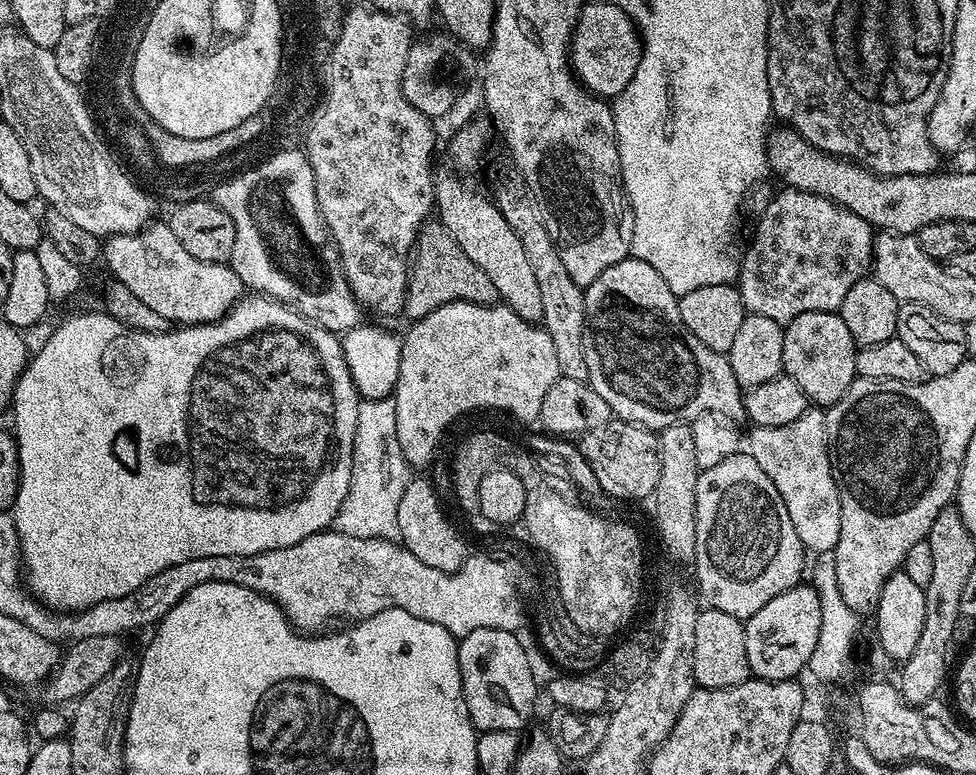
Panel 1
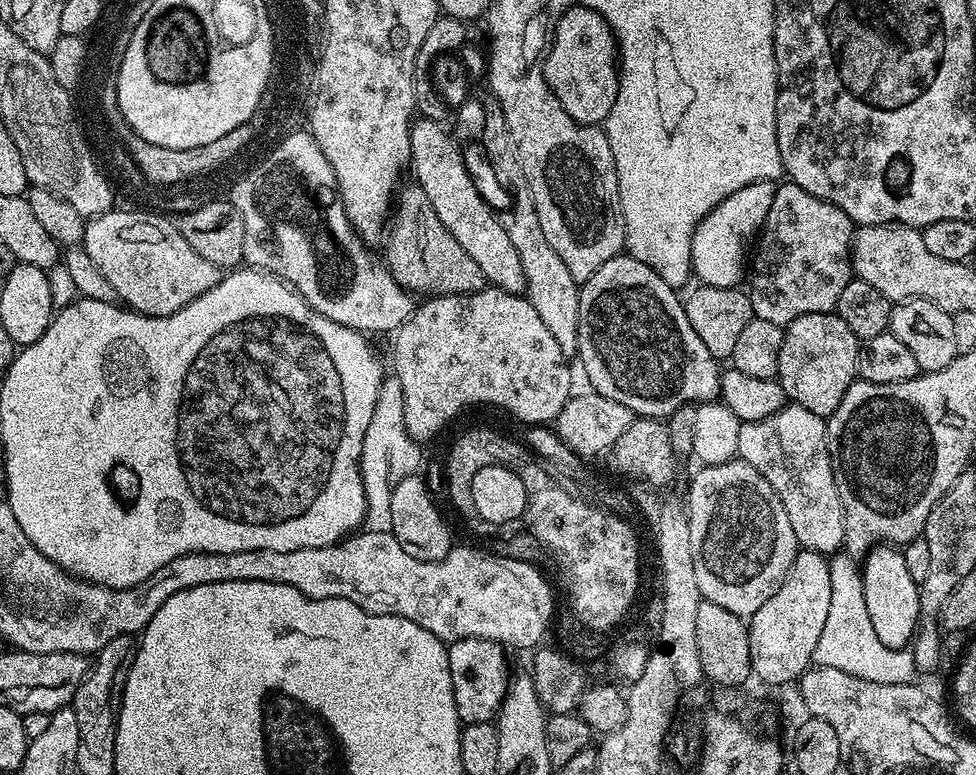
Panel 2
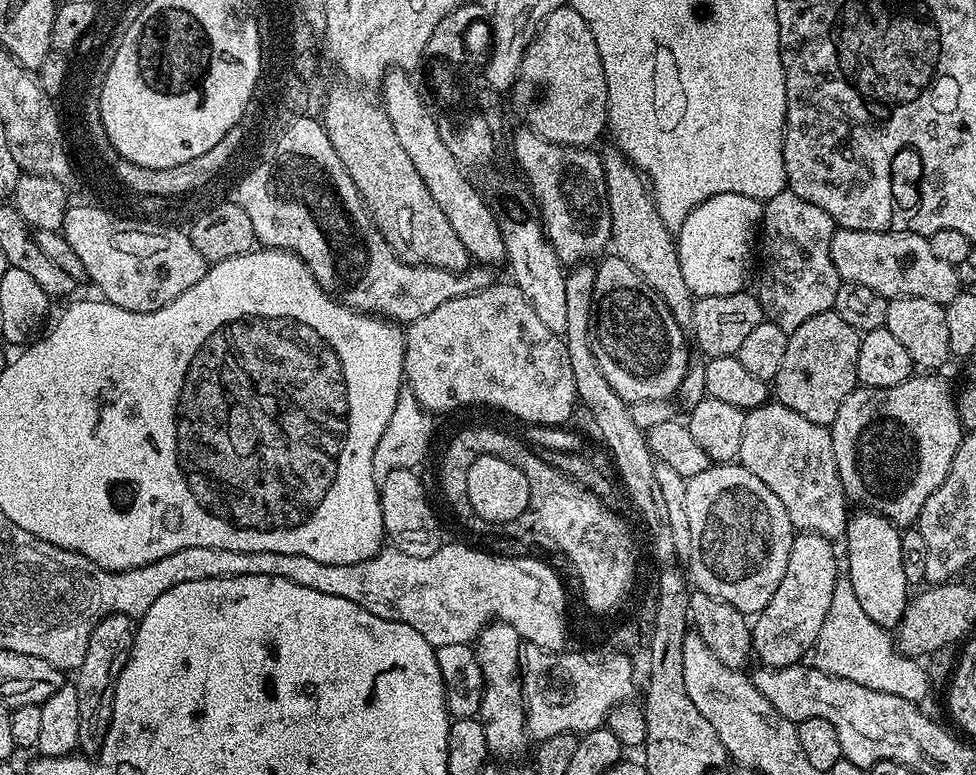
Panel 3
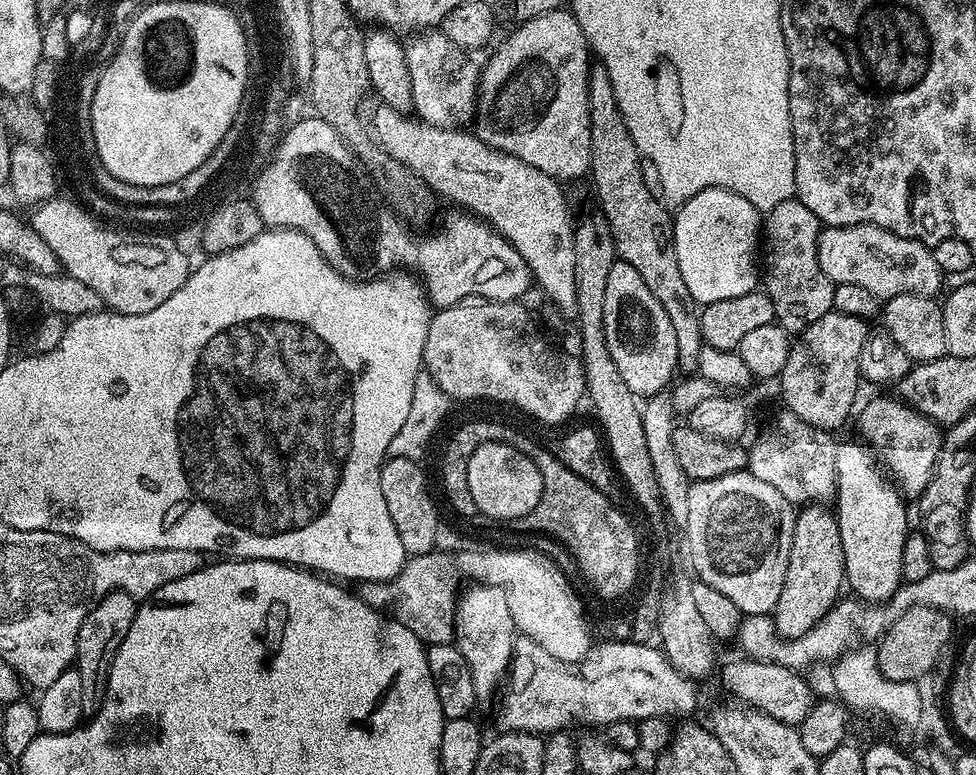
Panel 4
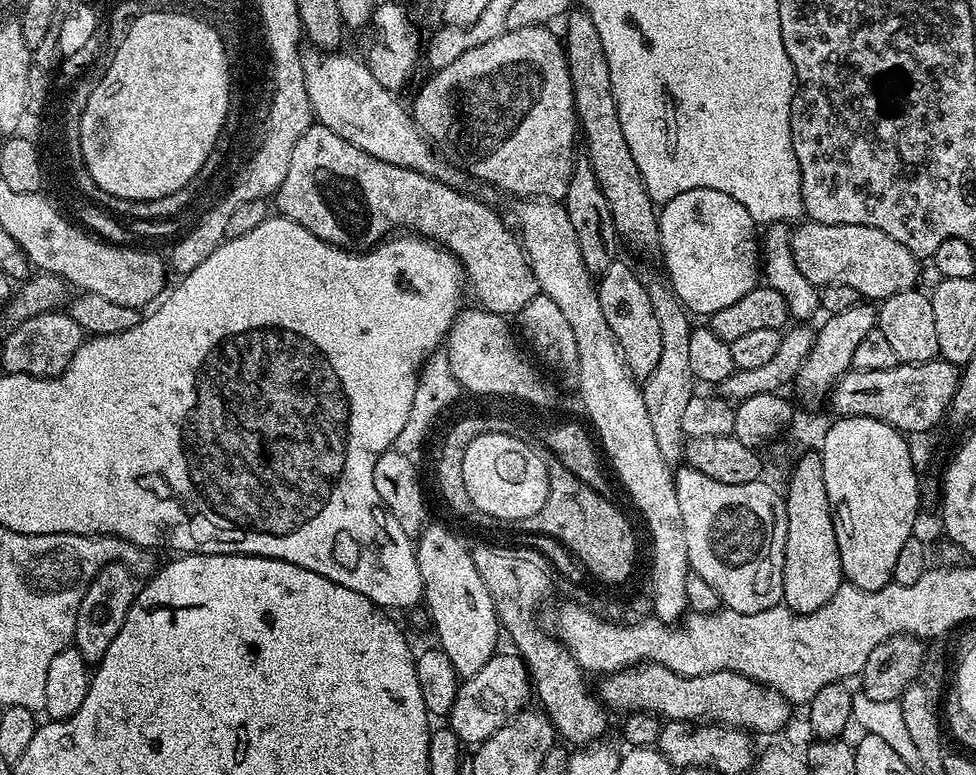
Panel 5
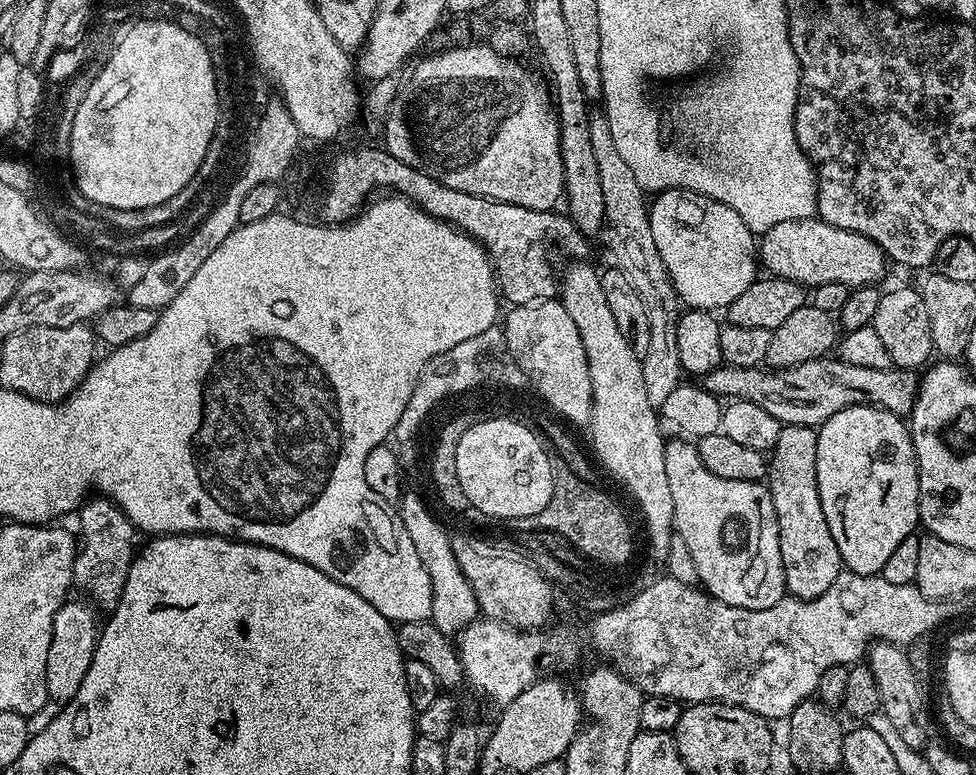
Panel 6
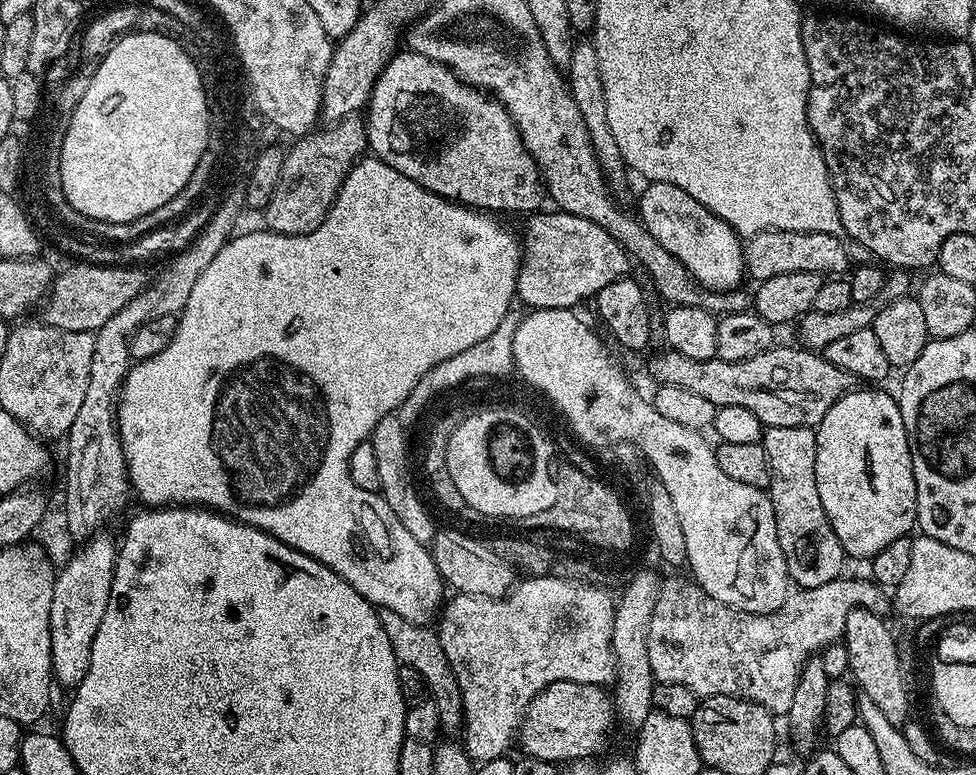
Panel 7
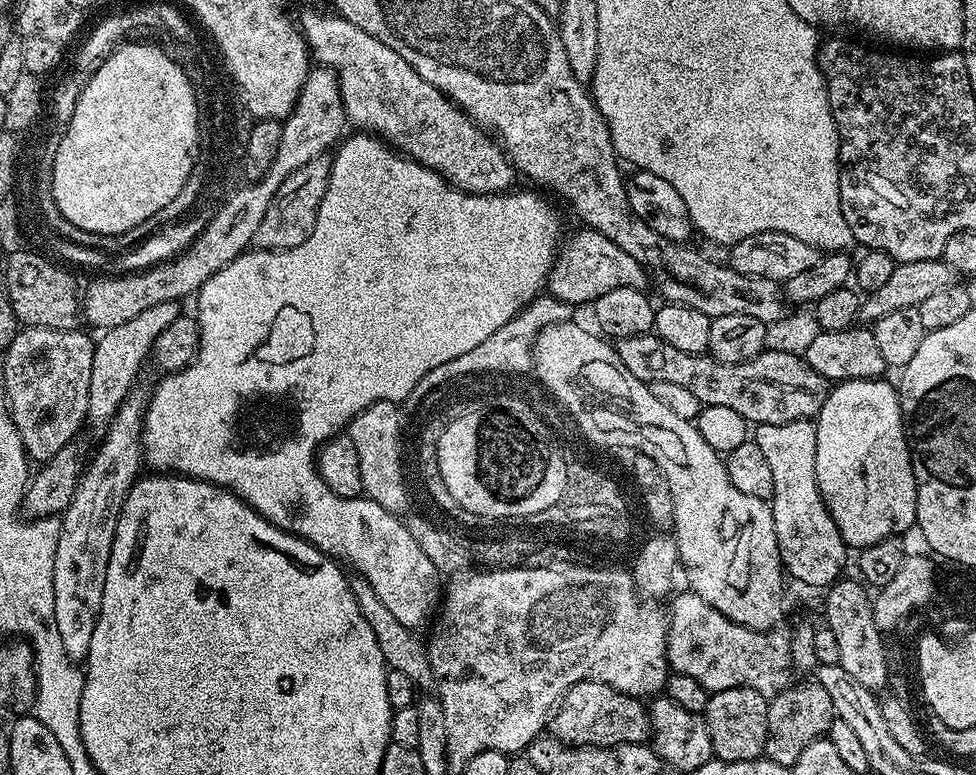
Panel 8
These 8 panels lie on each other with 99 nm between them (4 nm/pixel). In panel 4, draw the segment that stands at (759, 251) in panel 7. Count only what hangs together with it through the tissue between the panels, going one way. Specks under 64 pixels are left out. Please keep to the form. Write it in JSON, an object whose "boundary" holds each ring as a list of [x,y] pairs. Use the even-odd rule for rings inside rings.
{"boundary":[[[855,224],[849,228],[825,227],[816,243],[816,261],[818,266],[822,266],[822,274],[826,274],[833,284],[851,282],[854,286],[863,286],[881,301],[898,294],[935,297],[942,279],[929,245],[902,238],[873,224]]]}

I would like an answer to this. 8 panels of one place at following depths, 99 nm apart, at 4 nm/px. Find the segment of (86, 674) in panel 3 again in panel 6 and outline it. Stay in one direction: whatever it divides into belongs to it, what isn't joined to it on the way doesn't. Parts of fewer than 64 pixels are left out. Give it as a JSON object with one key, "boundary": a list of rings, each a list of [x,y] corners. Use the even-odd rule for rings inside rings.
{"boundary":[[[107,498],[95,499],[89,499],[78,512],[78,517],[80,516],[78,536],[82,543],[76,554],[72,578],[75,587],[81,588],[85,592],[83,595],[101,613],[104,611],[104,614],[108,614],[122,598],[122,590],[126,586],[126,574],[130,574],[134,555],[132,543],[135,542],[136,536],[138,537],[138,529],[129,520],[127,514],[111,500]]]}

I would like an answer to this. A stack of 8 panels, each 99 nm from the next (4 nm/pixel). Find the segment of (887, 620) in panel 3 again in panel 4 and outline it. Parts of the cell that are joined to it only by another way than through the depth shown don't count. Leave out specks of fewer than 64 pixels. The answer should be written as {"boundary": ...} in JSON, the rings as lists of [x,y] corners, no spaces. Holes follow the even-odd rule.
{"boundary":[[[863,442],[855,443],[836,445],[834,515],[842,534],[844,579],[859,599],[883,602],[900,589],[904,580],[902,546],[910,531],[908,508],[899,488],[877,467],[873,449]]]}

